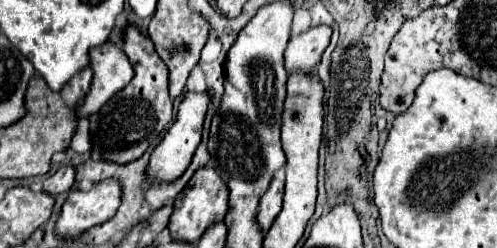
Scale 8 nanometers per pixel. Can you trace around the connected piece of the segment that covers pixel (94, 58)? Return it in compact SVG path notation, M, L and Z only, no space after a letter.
M111 41L91 49L91 69L93 69L93 83L87 93L87 101L83 101L77 109L79 117L87 117L99 111L117 91L121 91L127 83L131 83L133 67L127 61L123 49Z

